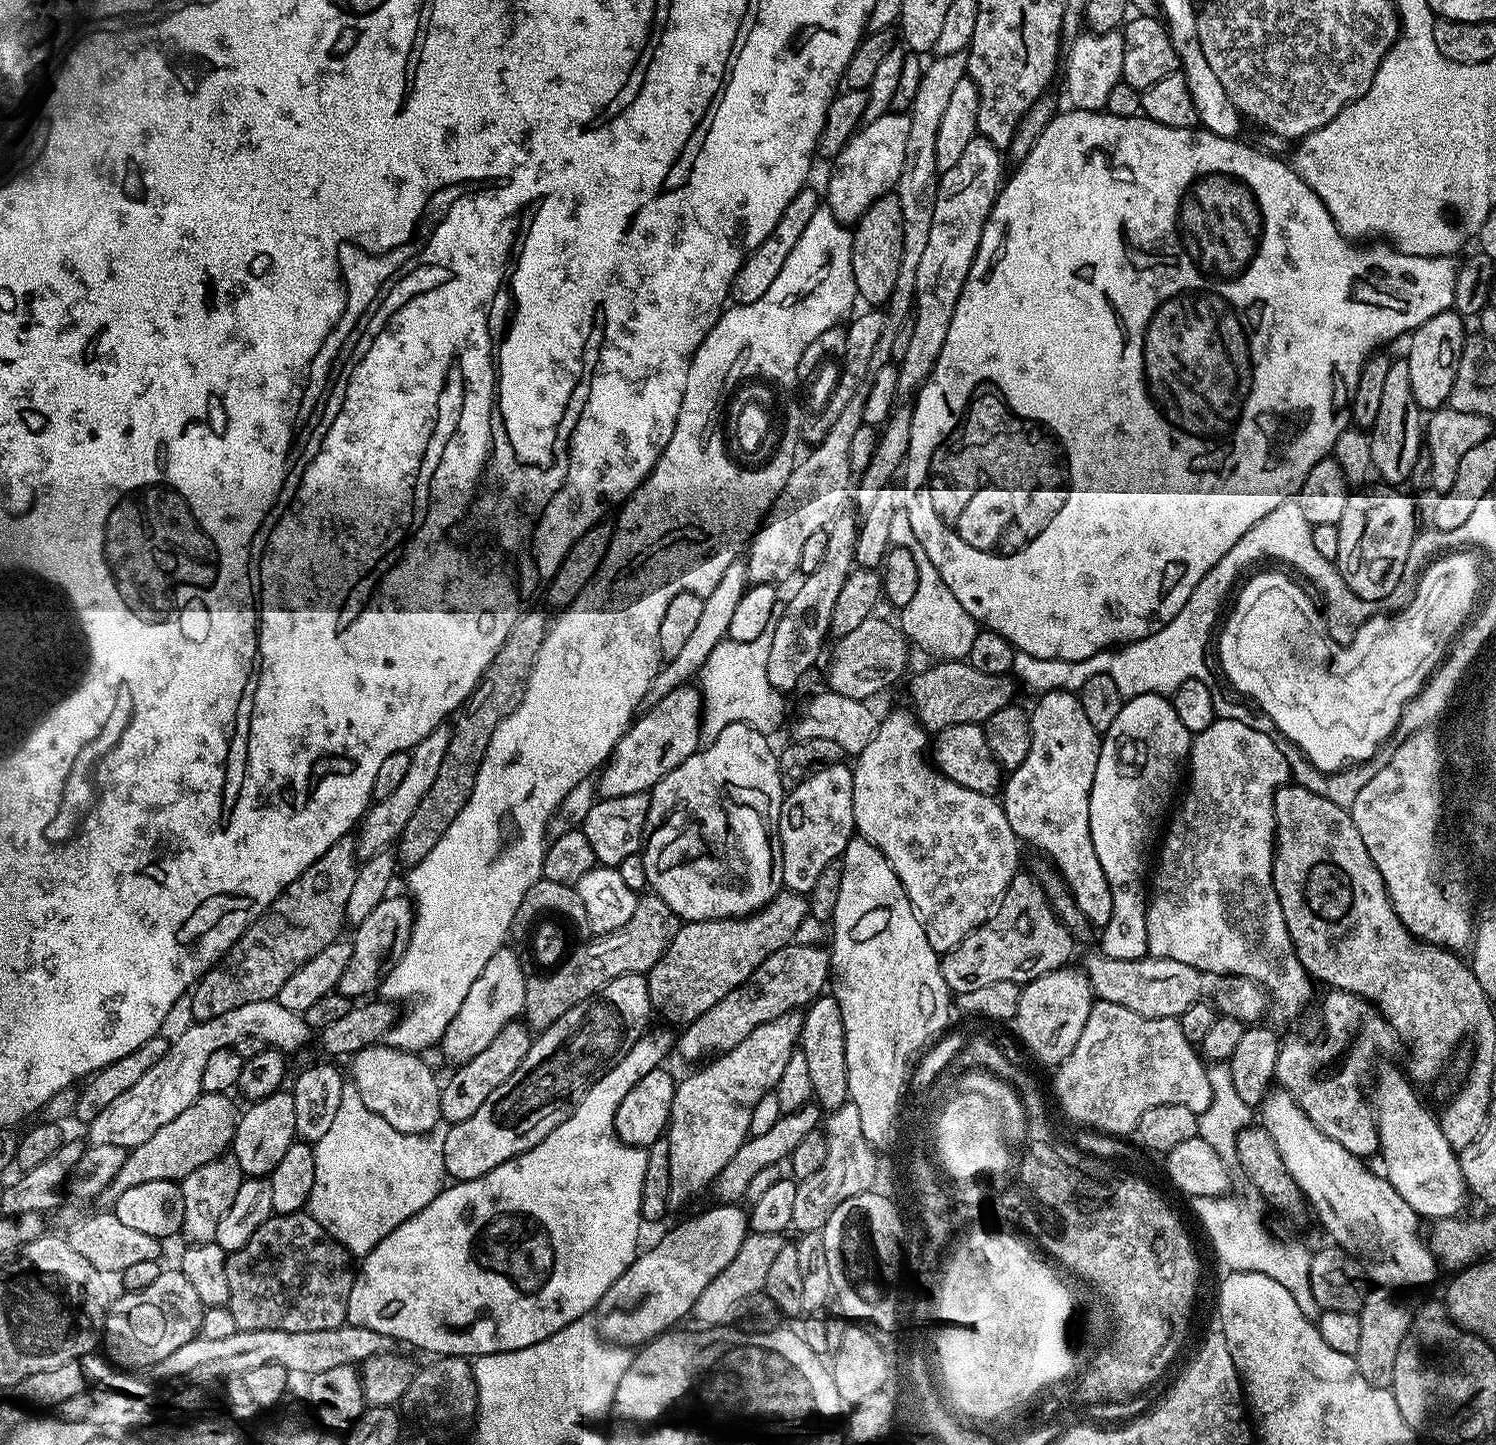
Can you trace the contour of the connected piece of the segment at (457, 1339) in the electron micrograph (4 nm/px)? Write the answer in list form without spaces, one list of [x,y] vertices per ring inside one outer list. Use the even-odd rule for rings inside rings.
[[[662,1026],[656,1032],[656,1036],[652,1030],[645,1031],[643,1036],[638,1038],[638,1042],[634,1042],[634,1046],[630,1046],[630,1050],[626,1050],[626,1058],[622,1058],[616,1063],[616,1066],[605,1074],[602,1078],[598,1078],[592,1084],[592,1096],[588,1096],[588,1100],[582,1101],[571,1114],[566,1118],[566,1122],[562,1122],[550,1134],[546,1134],[546,1138],[542,1138],[542,1142],[538,1142],[538,1146],[534,1146],[530,1150],[526,1150],[522,1154],[518,1154],[513,1160],[502,1162],[502,1166],[494,1166],[494,1170],[490,1170],[486,1174],[482,1174],[482,1178],[474,1178],[473,1180],[461,1180],[452,1182],[445,1187],[443,1192],[438,1194],[438,1198],[434,1198],[434,1202],[430,1202],[430,1206],[426,1206],[419,1214],[406,1222],[402,1222],[402,1226],[398,1226],[398,1230],[394,1230],[390,1234],[386,1234],[386,1238],[382,1238],[382,1242],[378,1242],[378,1246],[374,1246],[374,1250],[370,1250],[368,1256],[363,1257],[359,1261],[358,1271],[356,1273],[356,1281],[350,1290],[351,1302],[348,1304],[348,1314],[350,1323],[354,1326],[366,1326],[366,1330],[374,1330],[378,1334],[386,1334],[393,1342],[405,1340],[408,1344],[413,1344],[416,1348],[425,1348],[426,1351],[432,1352],[437,1357],[442,1356],[463,1356],[465,1358],[475,1358],[477,1356],[485,1356],[486,1354],[502,1354],[503,1352],[513,1352],[514,1350],[522,1350],[526,1346],[534,1346],[534,1342],[542,1342],[546,1338],[550,1338],[550,1334],[558,1334],[558,1330],[562,1330],[566,1326],[570,1326],[570,1322],[575,1320],[583,1320],[589,1315],[591,1308],[595,1309],[599,1305],[603,1292],[610,1290],[610,1286],[614,1286],[614,1282],[618,1282],[618,1278],[626,1271],[629,1266],[636,1260],[640,1244],[640,1227],[642,1221],[640,1218],[640,1199],[642,1198],[642,1178],[646,1178],[646,1158],[647,1151],[642,1148],[631,1148],[629,1144],[624,1144],[616,1137],[614,1130],[614,1114],[618,1114],[618,1106],[622,1102],[622,1098],[626,1098],[626,1094],[630,1094],[630,1090],[634,1087],[634,1082],[638,1082],[638,1078],[643,1078],[645,1074],[650,1074],[650,1070],[661,1067],[665,1063],[668,1052],[674,1048],[674,1032],[668,1026]]]

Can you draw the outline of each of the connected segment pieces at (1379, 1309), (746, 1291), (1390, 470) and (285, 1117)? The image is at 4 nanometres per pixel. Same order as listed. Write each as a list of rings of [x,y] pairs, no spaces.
[[[1373,1287],[1366,1294],[1359,1310],[1362,1322],[1358,1350],[1356,1351],[1356,1365],[1362,1370],[1362,1378],[1370,1382],[1370,1386],[1391,1388],[1394,1378],[1394,1358],[1398,1358],[1398,1346],[1402,1346],[1402,1338],[1406,1338],[1406,1330],[1410,1330],[1410,1322],[1414,1315],[1413,1305],[1403,1300],[1399,1291]]]
[[[749,1231],[748,1237],[738,1246],[738,1254],[730,1261],[730,1266],[722,1270],[702,1294],[698,1294],[698,1300],[694,1302],[690,1316],[696,1319],[700,1326],[724,1326],[735,1317],[738,1310],[738,1302],[750,1298],[750,1294],[758,1294],[764,1291],[766,1274],[773,1265],[774,1258],[782,1250],[786,1243],[781,1234],[758,1234]]]
[[[1396,358],[1393,359],[1390,371],[1386,373],[1386,383],[1382,389],[1382,407],[1378,410],[1378,418],[1370,430],[1370,454],[1375,475],[1389,480],[1392,483],[1389,485],[1403,485],[1421,453],[1422,410],[1414,402],[1414,394],[1410,390],[1407,359]]]
[[[281,1090],[261,1100],[253,1100],[248,1109],[239,1113],[236,1121],[236,1133],[230,1145],[230,1155],[238,1158],[238,1166],[244,1171],[245,1177],[269,1177],[282,1162],[282,1157],[290,1146],[297,1143],[296,1127],[294,1126],[294,1098],[291,1091]]]

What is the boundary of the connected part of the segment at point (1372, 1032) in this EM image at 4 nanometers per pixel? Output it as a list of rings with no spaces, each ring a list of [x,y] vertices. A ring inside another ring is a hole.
[[[1328,990],[1325,993],[1324,1001],[1320,1004],[1320,1033],[1317,1036],[1292,1036],[1281,1043],[1275,1083],[1295,1098],[1306,1118],[1310,1118],[1310,1122],[1318,1126],[1322,1134],[1346,1146],[1350,1154],[1361,1158],[1375,1157],[1380,1151],[1380,1135],[1376,1133],[1376,1117],[1366,1092],[1364,1096],[1360,1076],[1371,1070],[1379,1052],[1388,1052],[1398,1044],[1398,1037],[1371,1001],[1353,992]]]

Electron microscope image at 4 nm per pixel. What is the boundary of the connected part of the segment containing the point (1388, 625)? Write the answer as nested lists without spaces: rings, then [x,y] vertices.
[[[1468,550],[1449,551],[1423,569],[1412,600],[1404,608],[1395,614],[1372,616],[1357,630],[1352,642],[1338,645],[1328,636],[1321,609],[1316,609],[1315,602],[1290,577],[1260,572],[1241,590],[1224,624],[1219,665],[1233,688],[1249,701],[1260,703],[1259,711],[1265,712],[1263,715],[1283,739],[1295,744],[1318,771],[1335,773],[1353,762],[1368,761],[1385,743],[1383,740],[1391,737],[1404,704],[1419,695],[1458,633],[1469,623],[1479,592],[1480,568],[1475,558]]]

